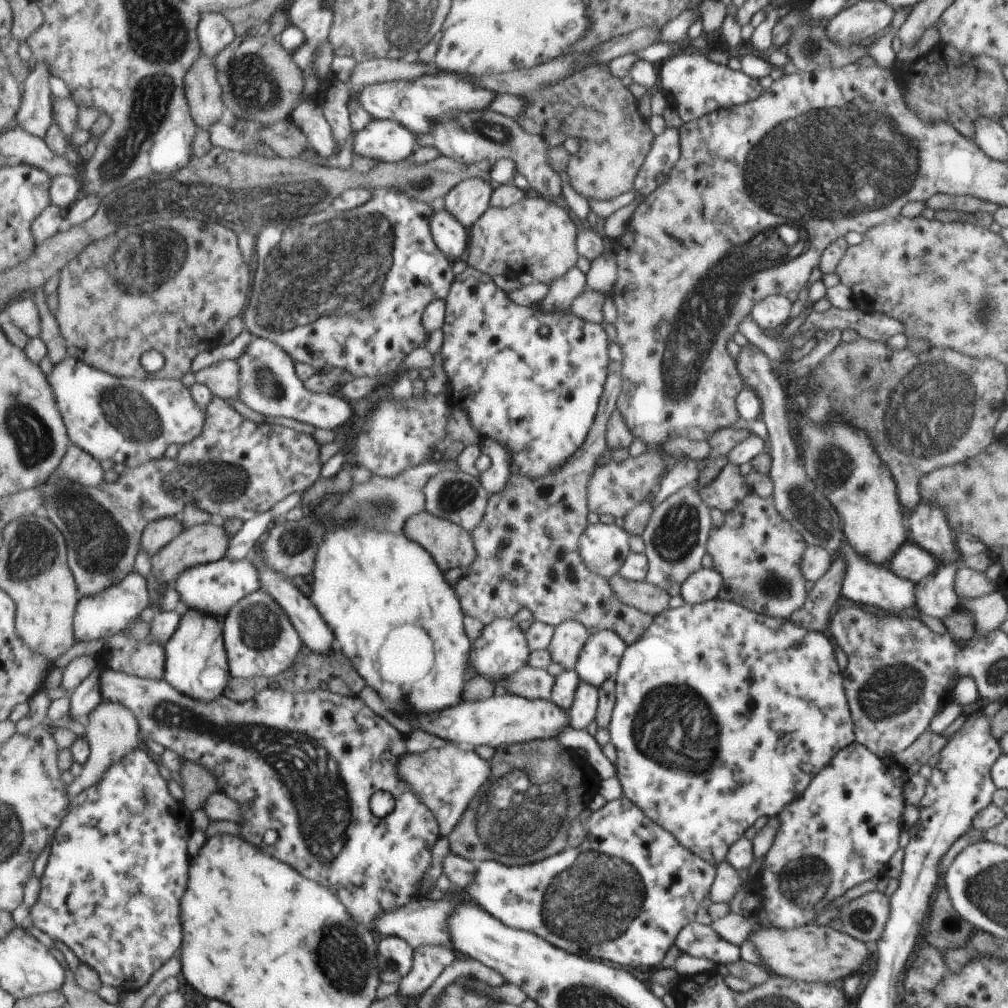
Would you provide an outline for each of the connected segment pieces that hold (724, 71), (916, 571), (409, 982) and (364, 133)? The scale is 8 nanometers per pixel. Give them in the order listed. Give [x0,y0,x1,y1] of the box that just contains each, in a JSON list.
[[659,49,761,124],[887,543,940,582],[397,946,457,1004],[353,119,418,162]]

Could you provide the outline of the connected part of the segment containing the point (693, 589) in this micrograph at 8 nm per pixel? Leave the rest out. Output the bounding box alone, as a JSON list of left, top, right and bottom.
[681,567,722,604]

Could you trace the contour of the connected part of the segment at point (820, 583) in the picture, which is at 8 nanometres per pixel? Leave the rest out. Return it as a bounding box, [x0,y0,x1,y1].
[788,550,845,632]

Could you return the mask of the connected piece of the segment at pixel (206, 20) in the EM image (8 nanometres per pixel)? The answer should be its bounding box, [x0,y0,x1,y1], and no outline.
[198,12,238,59]

